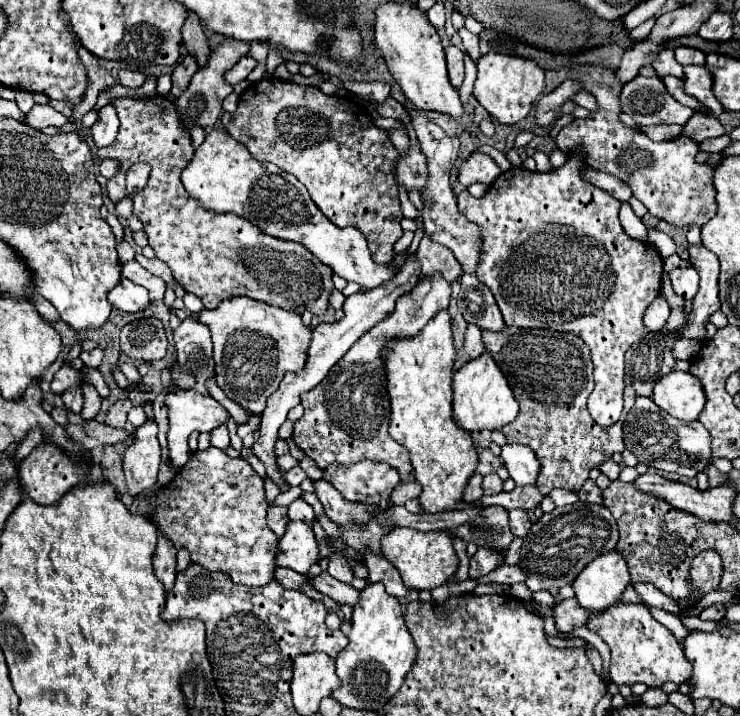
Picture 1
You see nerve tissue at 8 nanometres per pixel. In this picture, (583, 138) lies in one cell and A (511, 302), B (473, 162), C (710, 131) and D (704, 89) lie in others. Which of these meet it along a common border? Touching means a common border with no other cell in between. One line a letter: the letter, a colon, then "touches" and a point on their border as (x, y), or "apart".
A: touches (583, 152)
B: apart
C: touches (691, 138)
D: apart

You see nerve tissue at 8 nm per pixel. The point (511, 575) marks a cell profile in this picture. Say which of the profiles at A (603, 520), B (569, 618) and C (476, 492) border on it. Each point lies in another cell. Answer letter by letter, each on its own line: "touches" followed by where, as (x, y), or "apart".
A: touches (523, 572)
B: apart
C: apart

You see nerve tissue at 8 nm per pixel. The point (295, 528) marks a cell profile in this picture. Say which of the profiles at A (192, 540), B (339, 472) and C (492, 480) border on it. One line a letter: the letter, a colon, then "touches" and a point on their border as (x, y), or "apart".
A: touches (277, 553)
B: apart
C: apart

